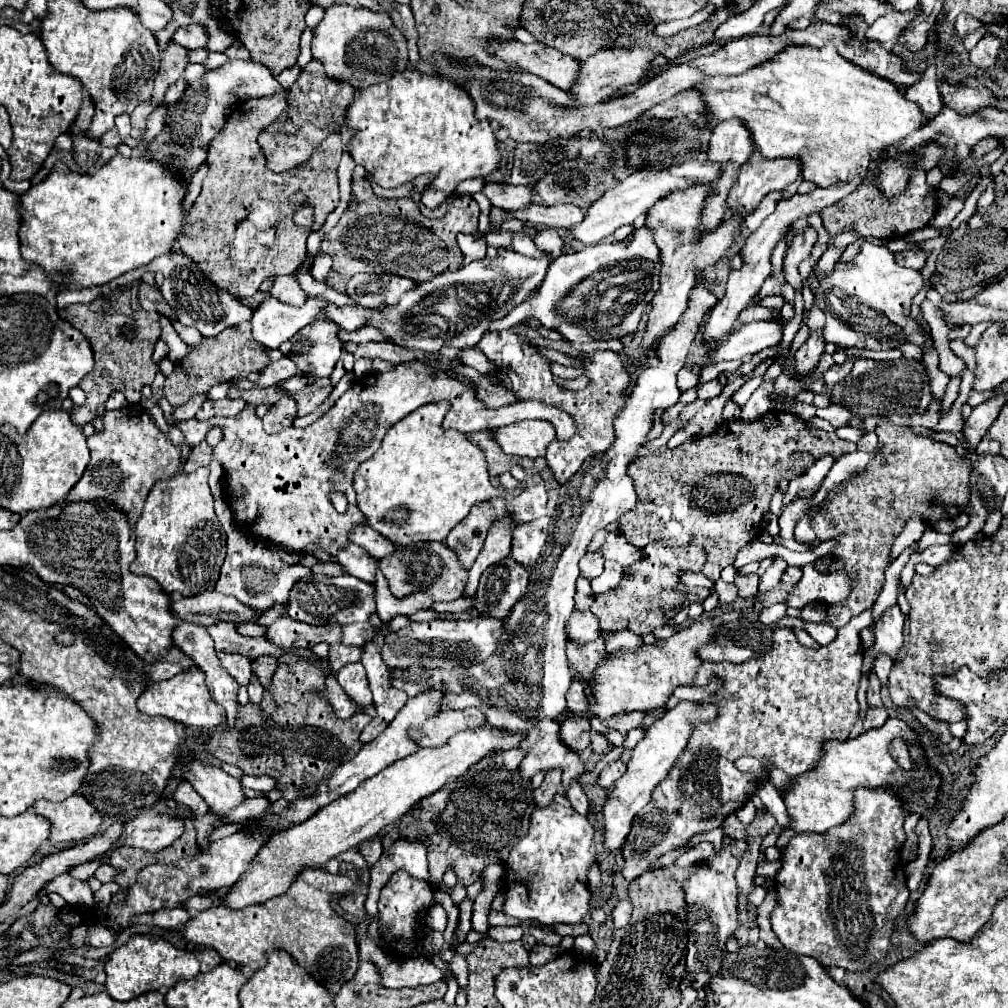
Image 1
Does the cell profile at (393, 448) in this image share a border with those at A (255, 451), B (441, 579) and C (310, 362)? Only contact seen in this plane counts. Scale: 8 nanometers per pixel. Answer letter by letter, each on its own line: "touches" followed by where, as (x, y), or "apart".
A: touches (383, 438)
B: touches (420, 541)
C: apart

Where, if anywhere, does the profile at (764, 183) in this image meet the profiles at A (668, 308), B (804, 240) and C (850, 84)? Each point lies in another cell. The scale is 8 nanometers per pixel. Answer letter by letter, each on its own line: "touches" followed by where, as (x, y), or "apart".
A: touches (738, 212)
B: apart
C: touches (782, 157)

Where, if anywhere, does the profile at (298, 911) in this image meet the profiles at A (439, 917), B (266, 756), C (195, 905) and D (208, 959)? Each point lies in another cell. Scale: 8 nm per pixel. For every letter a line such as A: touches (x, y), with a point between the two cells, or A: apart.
A: apart
B: apart
C: touches (203, 911)
D: touches (216, 951)

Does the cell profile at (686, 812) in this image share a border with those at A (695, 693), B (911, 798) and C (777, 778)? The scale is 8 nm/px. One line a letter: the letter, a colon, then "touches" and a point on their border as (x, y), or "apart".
A: touches (707, 683)
B: touches (822, 756)
C: touches (780, 769)

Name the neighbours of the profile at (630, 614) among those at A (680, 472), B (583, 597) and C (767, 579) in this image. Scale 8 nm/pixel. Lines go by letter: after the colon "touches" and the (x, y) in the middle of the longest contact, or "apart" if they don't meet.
A: touches (665, 544)
B: touches (592, 603)
C: apart

